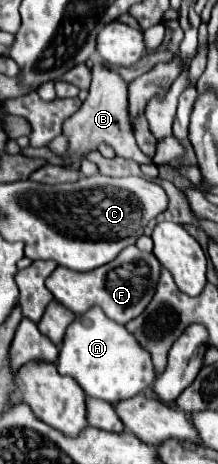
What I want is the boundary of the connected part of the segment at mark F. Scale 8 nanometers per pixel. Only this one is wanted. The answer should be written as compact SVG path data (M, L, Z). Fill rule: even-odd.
M130 245L118 255L118 259L114 259L114 261L106 263L106 267L98 267L90 273L76 273L66 267L56 267L54 273L46 279L46 287L56 297L58 303L62 303L76 315L86 313L90 307L98 305L110 319L124 325L130 319L138 317L142 313L142 309L146 309L146 305L150 303L150 299L156 291L160 267L162 265L158 263L158 259L152 253L144 253L136 245Z

